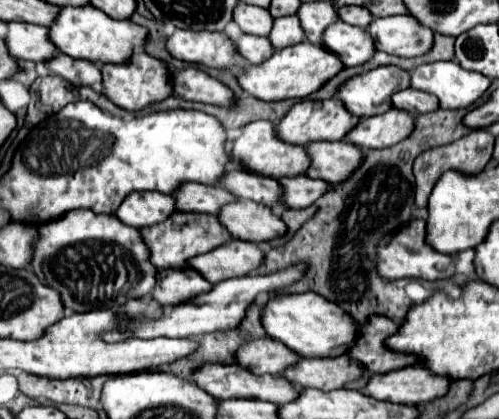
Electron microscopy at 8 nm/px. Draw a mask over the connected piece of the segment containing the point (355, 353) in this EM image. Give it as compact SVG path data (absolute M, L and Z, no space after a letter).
M373 315L367 325L361 327L361 335L357 343L351 347L351 357L363 363L371 373L397 371L407 365L417 365L413 355L397 355L397 351L387 351L385 339L399 327L389 317Z

